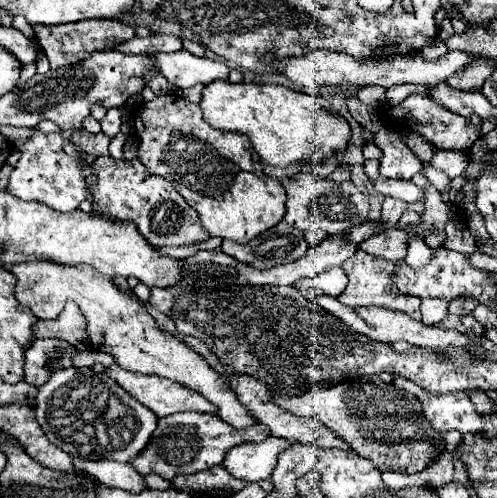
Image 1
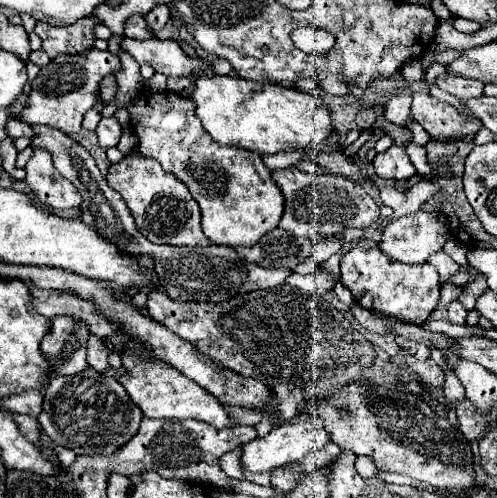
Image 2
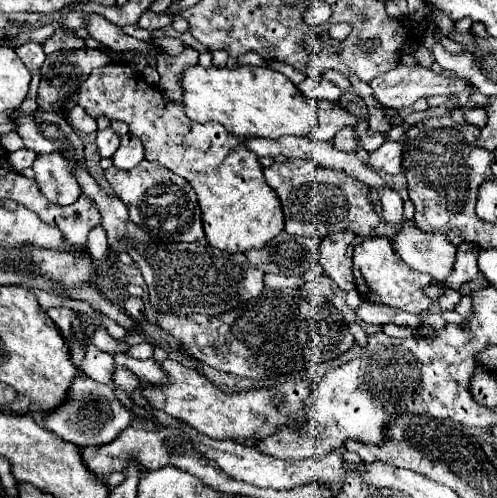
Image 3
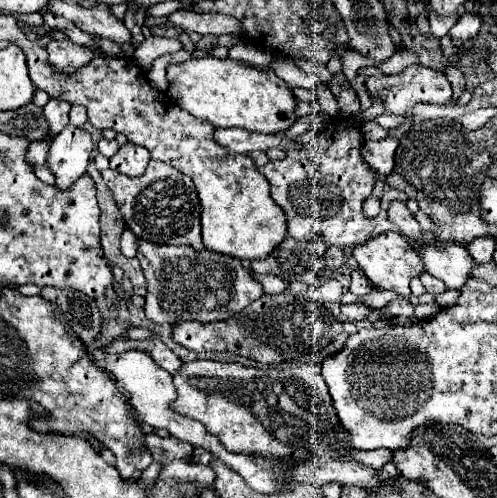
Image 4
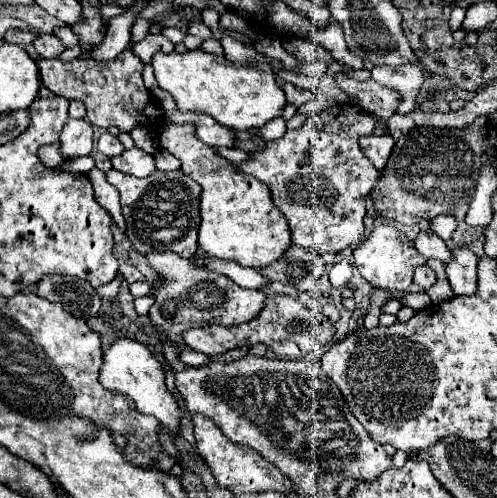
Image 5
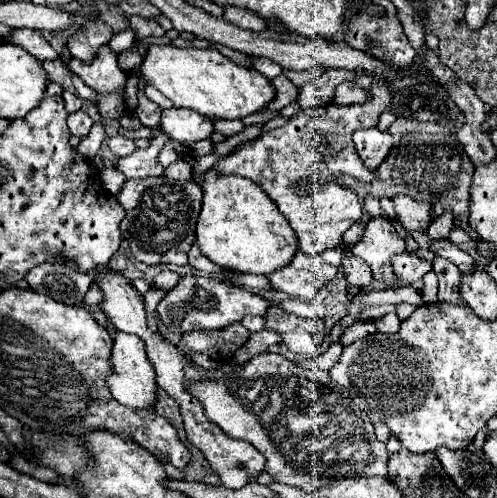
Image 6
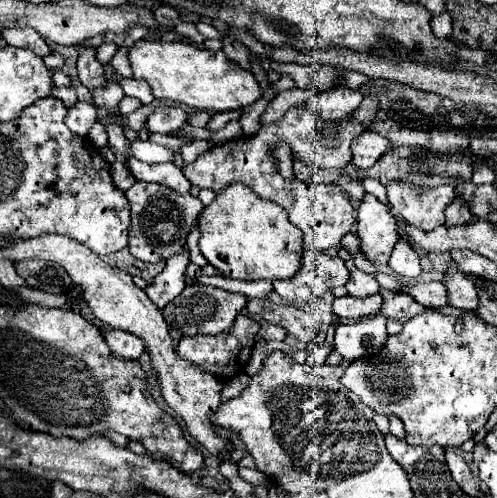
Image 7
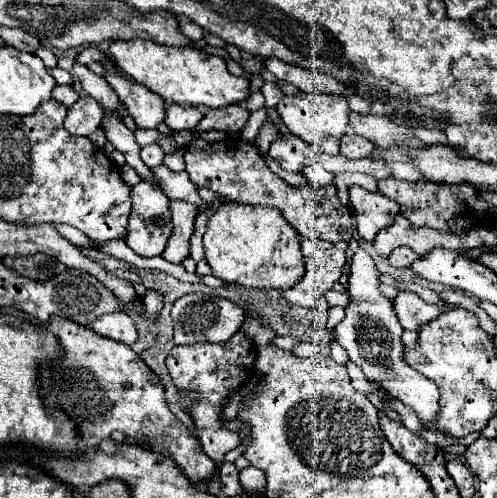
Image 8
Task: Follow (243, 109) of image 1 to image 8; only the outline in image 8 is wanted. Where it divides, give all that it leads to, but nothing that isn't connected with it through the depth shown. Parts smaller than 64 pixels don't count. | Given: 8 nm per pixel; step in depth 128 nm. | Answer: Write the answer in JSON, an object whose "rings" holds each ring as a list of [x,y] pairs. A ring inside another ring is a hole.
{"rings":[[[114,40],[110,44],[110,58],[114,58],[116,66],[124,74],[144,84],[150,92],[164,100],[174,100],[180,106],[220,108],[238,104],[250,94],[246,76],[232,76],[222,58],[206,54],[204,50],[160,46],[150,40]]]}

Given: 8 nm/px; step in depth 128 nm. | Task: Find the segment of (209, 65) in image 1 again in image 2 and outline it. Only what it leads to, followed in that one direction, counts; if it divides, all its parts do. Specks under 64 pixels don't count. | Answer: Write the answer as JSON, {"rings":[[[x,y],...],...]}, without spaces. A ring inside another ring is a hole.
{"rings":[[[124,38],[120,42],[122,50],[126,50],[138,64],[150,64],[156,72],[162,72],[164,76],[186,76],[196,74],[202,76],[208,66],[204,66],[196,56],[190,58],[182,50],[178,40],[134,40]]]}

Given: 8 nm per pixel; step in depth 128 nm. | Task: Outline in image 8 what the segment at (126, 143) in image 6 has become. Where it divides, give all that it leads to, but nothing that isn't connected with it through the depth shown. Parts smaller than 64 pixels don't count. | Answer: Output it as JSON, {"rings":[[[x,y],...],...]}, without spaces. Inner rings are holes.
{"rings":[[[148,144],[148,146],[142,148],[140,156],[142,156],[142,160],[146,162],[146,166],[156,168],[156,166],[160,166],[162,160],[164,160],[164,150],[162,150],[158,144]]]}

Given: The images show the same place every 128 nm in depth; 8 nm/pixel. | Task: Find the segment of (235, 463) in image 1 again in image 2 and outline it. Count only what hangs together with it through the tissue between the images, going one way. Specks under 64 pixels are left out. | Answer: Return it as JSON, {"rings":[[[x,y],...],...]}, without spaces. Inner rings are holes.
{"rings":[[[300,410],[300,414],[296,414],[290,422],[272,428],[268,436],[254,438],[252,442],[244,444],[242,466],[250,472],[266,472],[266,470],[272,470],[276,466],[284,466],[284,464],[290,464],[290,462],[300,462],[308,452],[324,448],[328,444],[330,444],[330,436],[328,436],[328,430],[324,428],[324,424],[320,424],[312,416],[304,416],[304,412]]]}

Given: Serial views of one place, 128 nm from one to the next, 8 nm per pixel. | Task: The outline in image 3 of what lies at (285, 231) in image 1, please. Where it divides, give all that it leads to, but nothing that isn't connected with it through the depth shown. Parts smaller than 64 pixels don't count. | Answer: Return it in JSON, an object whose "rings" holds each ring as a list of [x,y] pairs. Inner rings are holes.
{"rings":[[[286,232],[270,240],[262,250],[246,252],[248,262],[262,272],[274,272],[282,276],[302,276],[312,264],[318,262],[320,238],[288,236]]]}

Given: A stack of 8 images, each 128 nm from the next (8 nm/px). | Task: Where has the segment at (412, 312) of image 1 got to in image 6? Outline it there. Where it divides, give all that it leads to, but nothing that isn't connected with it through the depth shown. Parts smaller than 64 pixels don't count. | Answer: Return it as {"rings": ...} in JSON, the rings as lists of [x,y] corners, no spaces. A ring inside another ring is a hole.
{"rings":[[[384,216],[370,218],[364,226],[360,242],[352,246],[352,254],[366,260],[366,264],[372,268],[374,278],[386,282],[396,280],[390,266],[390,256],[400,252],[406,252],[406,244],[394,230],[394,224]]]}

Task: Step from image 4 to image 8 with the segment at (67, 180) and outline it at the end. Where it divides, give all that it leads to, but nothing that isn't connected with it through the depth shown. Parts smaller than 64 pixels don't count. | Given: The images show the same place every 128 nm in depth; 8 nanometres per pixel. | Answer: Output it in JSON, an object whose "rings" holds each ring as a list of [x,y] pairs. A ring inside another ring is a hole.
{"rings":[[[84,96],[78,98],[78,102],[68,110],[64,128],[74,136],[90,136],[100,128],[102,118],[104,118],[104,110],[100,108],[100,104],[90,96]]]}

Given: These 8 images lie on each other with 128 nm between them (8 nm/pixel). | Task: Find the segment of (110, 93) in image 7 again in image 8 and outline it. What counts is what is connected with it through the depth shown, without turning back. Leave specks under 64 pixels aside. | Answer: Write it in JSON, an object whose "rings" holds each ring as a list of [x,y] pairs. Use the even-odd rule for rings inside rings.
{"rings":[[[110,114],[104,116],[102,120],[106,128],[106,138],[114,144],[116,150],[120,150],[126,158],[126,162],[138,172],[138,176],[144,180],[144,182],[150,182],[154,188],[160,188],[160,184],[156,184],[156,178],[152,176],[152,170],[140,160],[140,146],[138,142],[134,140],[134,134],[126,128],[126,124],[120,120],[120,118],[112,118]]]}

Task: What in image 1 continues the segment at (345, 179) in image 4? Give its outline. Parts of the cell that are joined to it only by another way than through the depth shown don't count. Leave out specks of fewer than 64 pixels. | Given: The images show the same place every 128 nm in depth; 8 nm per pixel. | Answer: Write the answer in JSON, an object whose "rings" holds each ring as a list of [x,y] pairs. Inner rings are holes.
{"rings":[[[300,172],[292,178],[284,178],[282,186],[288,194],[284,222],[290,224],[292,228],[302,230],[304,234],[320,228],[328,236],[332,236],[368,222],[370,202],[352,182],[334,182],[334,180],[320,178],[314,172]]]}

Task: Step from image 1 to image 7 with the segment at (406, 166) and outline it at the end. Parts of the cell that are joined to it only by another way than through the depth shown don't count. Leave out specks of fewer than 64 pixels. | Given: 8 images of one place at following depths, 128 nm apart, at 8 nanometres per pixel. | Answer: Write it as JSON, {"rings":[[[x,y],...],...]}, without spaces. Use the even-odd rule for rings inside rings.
{"rings":[[[364,130],[362,134],[356,136],[352,142],[352,164],[366,170],[370,168],[386,150],[390,148],[390,142],[370,130]]]}

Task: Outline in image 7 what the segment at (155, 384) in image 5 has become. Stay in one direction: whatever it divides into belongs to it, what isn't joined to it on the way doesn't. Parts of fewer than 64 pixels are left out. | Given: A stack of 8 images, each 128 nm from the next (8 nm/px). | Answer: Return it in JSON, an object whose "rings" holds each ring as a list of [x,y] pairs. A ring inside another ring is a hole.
{"rings":[[[118,328],[106,330],[104,338],[106,338],[108,346],[112,348],[112,352],[116,352],[118,356],[128,358],[128,360],[138,360],[140,352],[144,350],[144,340],[140,340],[138,336],[132,336],[130,332],[118,330]]]}

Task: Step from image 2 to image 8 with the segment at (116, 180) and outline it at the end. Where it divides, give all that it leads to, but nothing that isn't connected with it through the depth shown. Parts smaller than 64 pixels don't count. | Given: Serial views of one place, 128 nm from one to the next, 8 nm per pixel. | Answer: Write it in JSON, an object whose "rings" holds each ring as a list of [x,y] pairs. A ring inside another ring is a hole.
{"rings":[[[140,182],[132,188],[132,204],[126,244],[140,256],[160,256],[172,232],[168,198],[152,184]]]}

